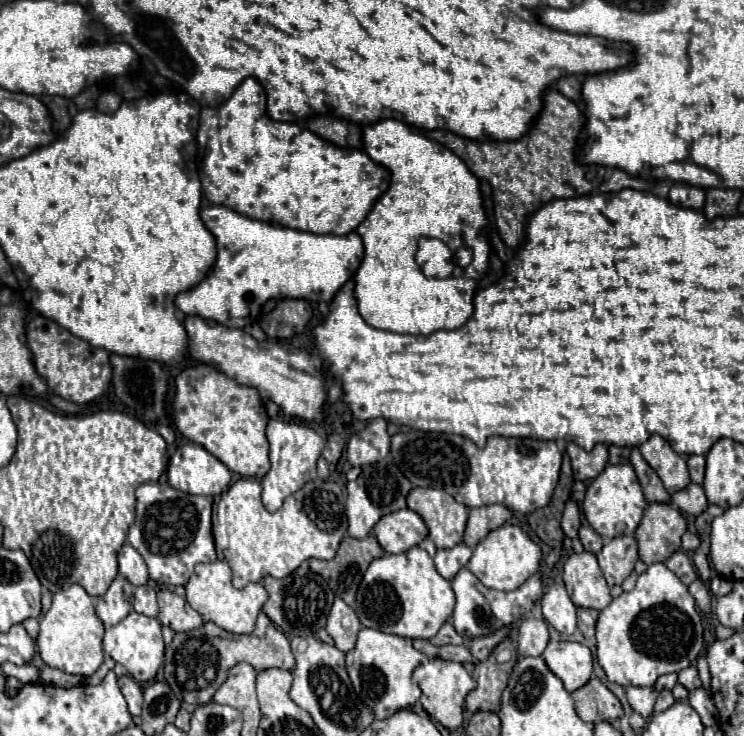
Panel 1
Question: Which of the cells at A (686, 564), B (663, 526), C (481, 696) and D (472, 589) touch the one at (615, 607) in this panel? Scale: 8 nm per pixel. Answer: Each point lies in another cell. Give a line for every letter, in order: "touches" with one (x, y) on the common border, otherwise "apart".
A: touches (675, 575)
B: touches (656, 562)
C: apart
D: apart

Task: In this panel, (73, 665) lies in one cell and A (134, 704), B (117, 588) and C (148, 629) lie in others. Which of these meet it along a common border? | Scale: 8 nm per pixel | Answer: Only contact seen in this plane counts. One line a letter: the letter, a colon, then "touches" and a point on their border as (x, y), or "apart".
A: apart
B: touches (97, 614)
C: touches (102, 641)

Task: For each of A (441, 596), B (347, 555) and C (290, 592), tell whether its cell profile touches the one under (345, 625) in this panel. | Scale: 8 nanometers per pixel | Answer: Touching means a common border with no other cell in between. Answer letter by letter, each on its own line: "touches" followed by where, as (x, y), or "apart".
A: touches (357, 617)
B: touches (344, 601)
C: touches (329, 612)

